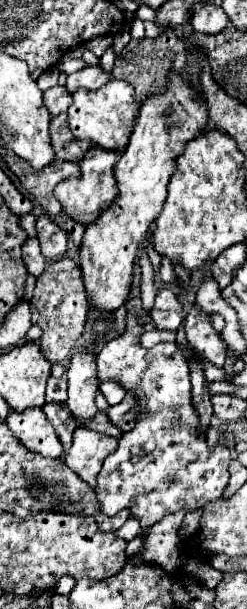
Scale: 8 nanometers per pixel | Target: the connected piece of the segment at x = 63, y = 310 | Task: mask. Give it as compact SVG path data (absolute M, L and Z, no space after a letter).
M68 257L48 263L44 273L36 279L34 297L30 301L30 311L32 311L32 323L42 329L40 347L42 347L44 357L50 363L64 363L68 359L70 351L74 349L78 337L84 331L88 307L90 305L86 299L86 289L84 289L80 267Z

